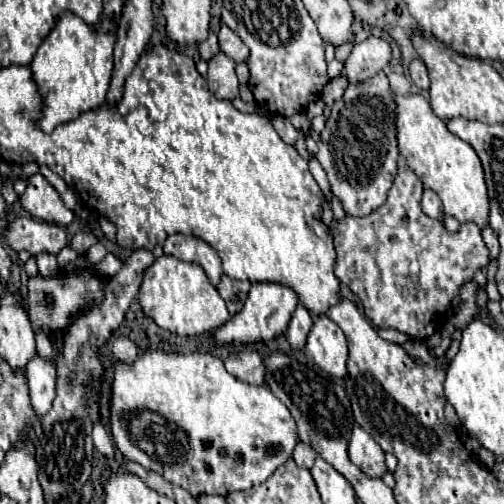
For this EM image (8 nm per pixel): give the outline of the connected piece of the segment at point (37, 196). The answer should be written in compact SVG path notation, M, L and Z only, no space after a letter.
M32 175L28 179L26 191L20 197L20 203L30 215L48 223L68 225L74 219L74 213L64 207L56 189L52 189L52 185L48 185L48 181L44 181L44 177L40 175Z

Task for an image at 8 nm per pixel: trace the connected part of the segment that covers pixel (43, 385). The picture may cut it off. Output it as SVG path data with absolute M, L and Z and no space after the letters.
M38 353L30 359L26 365L26 379L30 387L30 399L32 407L38 415L48 413L54 401L54 387L56 387L56 365L54 361L48 361L40 357Z

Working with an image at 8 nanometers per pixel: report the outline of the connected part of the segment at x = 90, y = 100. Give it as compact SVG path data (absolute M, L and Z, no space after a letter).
M64 11L50 35L38 47L30 69L34 81L44 97L44 115L38 121L38 127L44 133L50 133L56 125L76 119L80 113L100 107L106 101L110 89L110 79L114 71L114 43L120 17L100 17L96 25L88 25L72 11Z

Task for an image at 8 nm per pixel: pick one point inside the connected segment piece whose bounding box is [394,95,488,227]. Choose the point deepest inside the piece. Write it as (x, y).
(447, 165)

